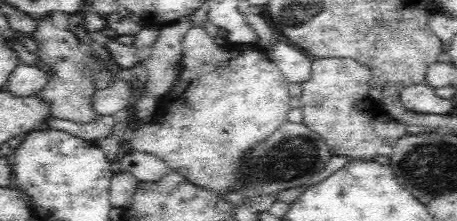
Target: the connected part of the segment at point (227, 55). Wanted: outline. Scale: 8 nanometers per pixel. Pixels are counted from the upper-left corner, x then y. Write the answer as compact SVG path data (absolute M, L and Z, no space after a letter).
M202 24L190 27L190 30L184 35L182 39L183 57L181 60L180 74L176 76L176 82L173 84L173 88L168 93L168 98L175 103L175 106L171 106L166 111L161 111L158 118L152 120L150 123L140 125L140 128L129 129L123 136L123 142L120 145L121 154L131 152L143 152L148 153L160 158L167 165L170 171L179 172L182 176L186 177L192 184L197 187L206 188L211 192L219 193L221 195L230 192L239 192L243 189L243 174L239 170L239 164L243 161L243 156L252 148L255 144L266 140L272 133L275 133L282 124L288 121L288 113L291 111L292 96L289 94L289 83L286 82L284 75L279 70L278 66L274 64L262 51L251 48L244 45L233 45L230 42L226 42L220 46L214 42L212 36L208 35L208 32Z

